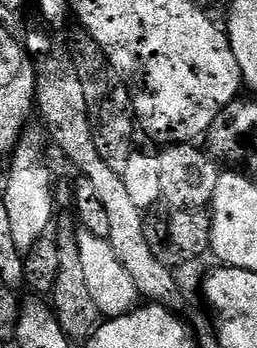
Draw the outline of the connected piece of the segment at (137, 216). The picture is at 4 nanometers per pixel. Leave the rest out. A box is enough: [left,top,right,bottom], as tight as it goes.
[23,29,185,312]

